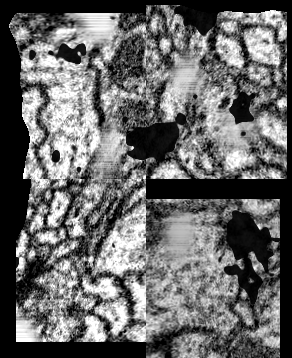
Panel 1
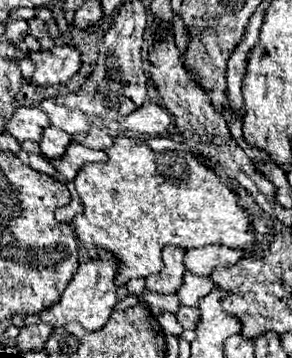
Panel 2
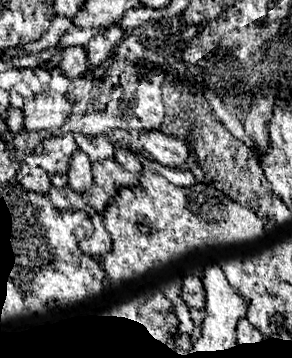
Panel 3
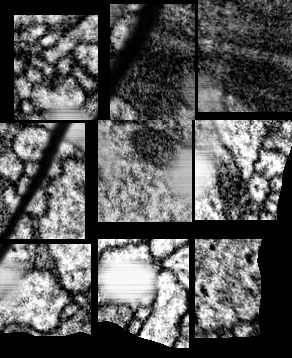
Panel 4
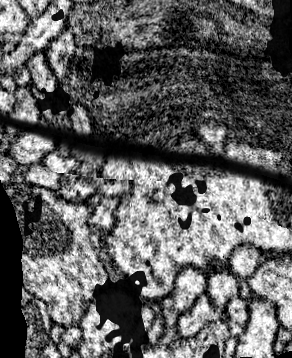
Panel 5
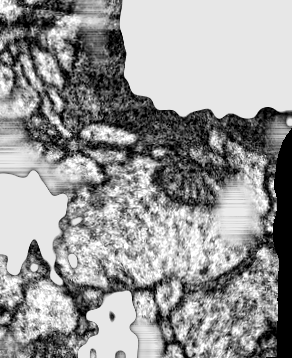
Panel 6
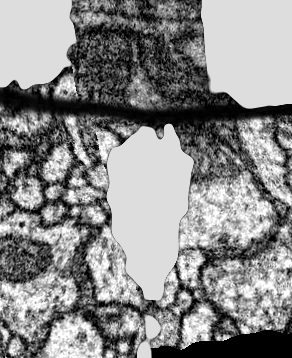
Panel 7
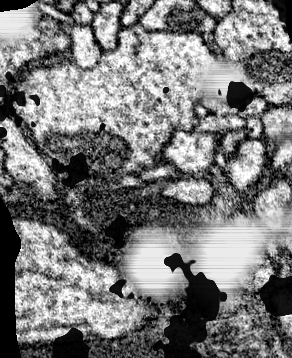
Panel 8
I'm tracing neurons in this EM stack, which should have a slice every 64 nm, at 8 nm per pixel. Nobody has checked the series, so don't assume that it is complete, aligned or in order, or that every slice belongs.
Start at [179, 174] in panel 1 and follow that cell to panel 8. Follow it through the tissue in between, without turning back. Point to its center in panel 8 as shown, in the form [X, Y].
[195, 191]

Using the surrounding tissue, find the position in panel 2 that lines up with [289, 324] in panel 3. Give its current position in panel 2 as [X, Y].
[278, 344]

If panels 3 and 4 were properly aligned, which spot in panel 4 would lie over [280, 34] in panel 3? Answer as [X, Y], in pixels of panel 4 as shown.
[238, 7]

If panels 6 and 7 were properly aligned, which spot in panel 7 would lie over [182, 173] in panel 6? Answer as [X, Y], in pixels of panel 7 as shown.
[189, 138]

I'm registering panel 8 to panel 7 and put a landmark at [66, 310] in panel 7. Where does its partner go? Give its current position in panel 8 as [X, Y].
[222, 25]

